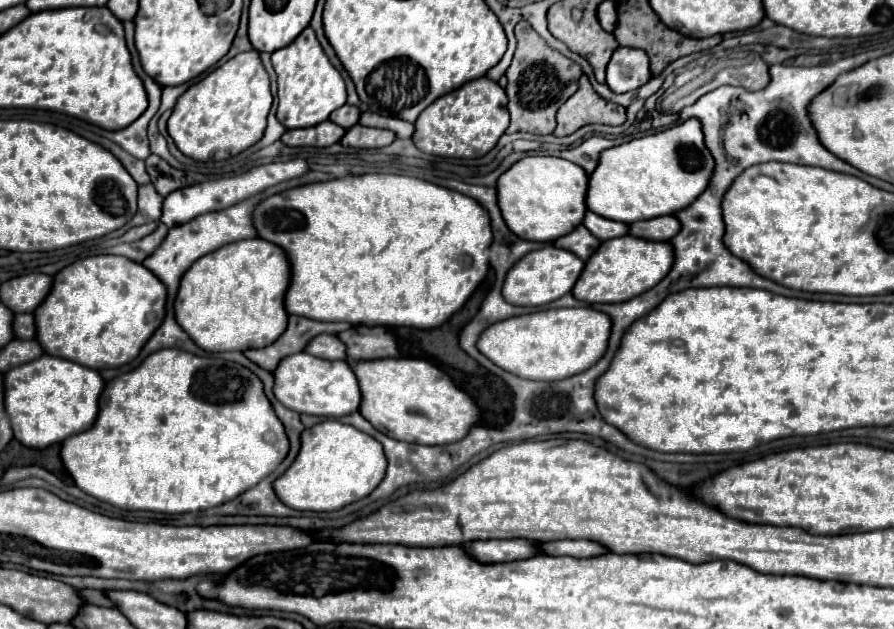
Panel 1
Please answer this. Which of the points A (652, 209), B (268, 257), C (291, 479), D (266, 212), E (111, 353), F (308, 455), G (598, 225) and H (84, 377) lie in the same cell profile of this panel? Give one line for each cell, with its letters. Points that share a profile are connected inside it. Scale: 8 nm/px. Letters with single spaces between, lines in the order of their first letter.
A
B
C F
D
E
G
H

